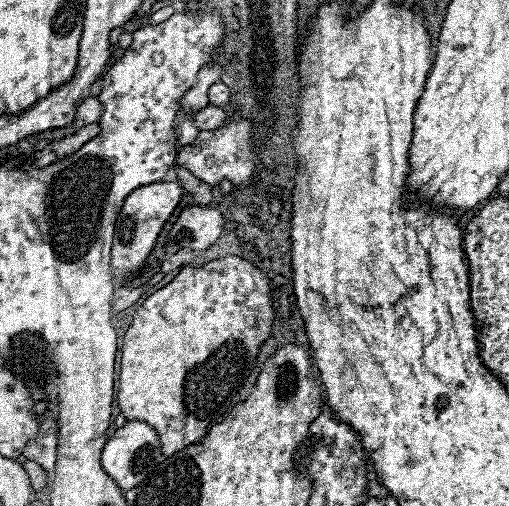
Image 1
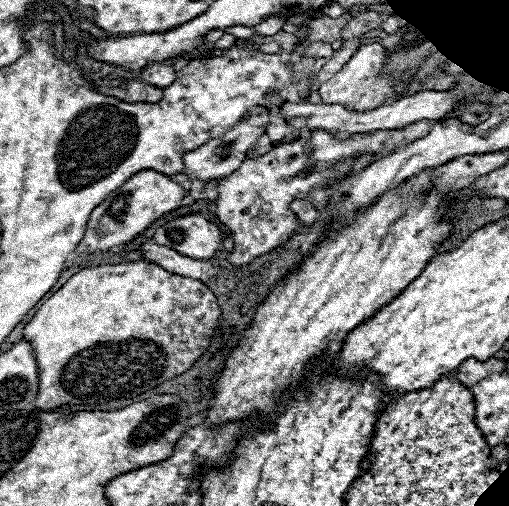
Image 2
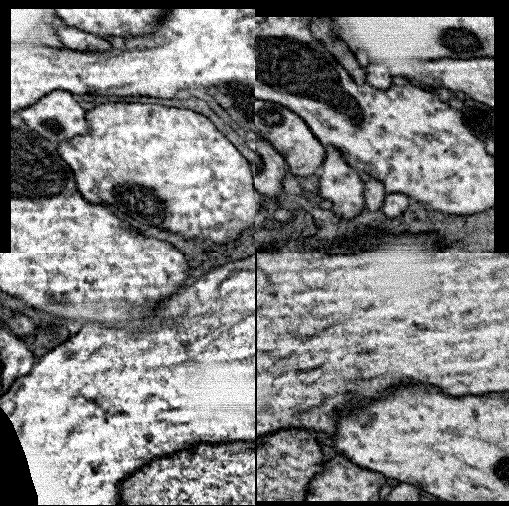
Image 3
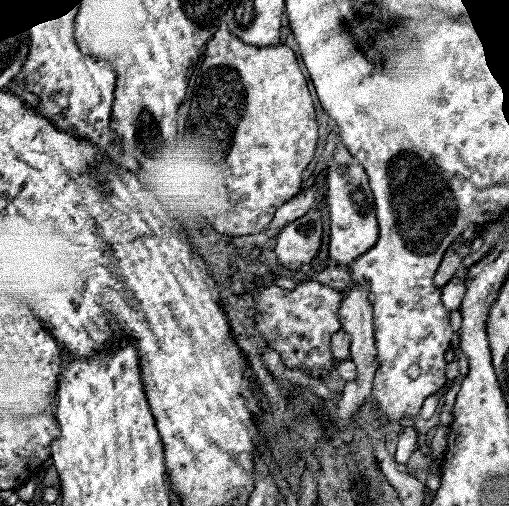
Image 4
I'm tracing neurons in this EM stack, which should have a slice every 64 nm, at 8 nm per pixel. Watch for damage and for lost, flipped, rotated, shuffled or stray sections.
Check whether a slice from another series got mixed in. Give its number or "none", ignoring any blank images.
none

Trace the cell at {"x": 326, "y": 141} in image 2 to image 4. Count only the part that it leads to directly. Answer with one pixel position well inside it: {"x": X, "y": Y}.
{"x": 298, "y": 323}

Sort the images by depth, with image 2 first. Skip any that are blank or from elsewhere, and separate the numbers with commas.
2, 4, 1, 3

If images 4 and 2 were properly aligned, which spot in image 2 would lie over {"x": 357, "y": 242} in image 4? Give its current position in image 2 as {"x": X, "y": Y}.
{"x": 159, "y": 185}

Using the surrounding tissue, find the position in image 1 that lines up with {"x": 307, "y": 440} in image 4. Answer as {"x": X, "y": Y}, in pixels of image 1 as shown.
{"x": 285, "y": 45}

